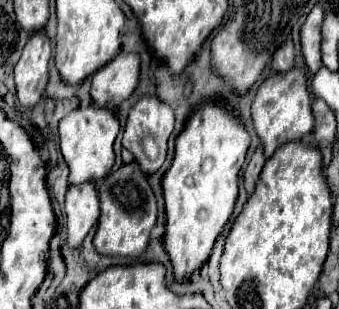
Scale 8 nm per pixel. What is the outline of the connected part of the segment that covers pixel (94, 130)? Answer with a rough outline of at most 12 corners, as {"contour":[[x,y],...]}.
{"contour":[[78,106],[60,120],[70,184],[96,182],[114,164],[118,118]]}

